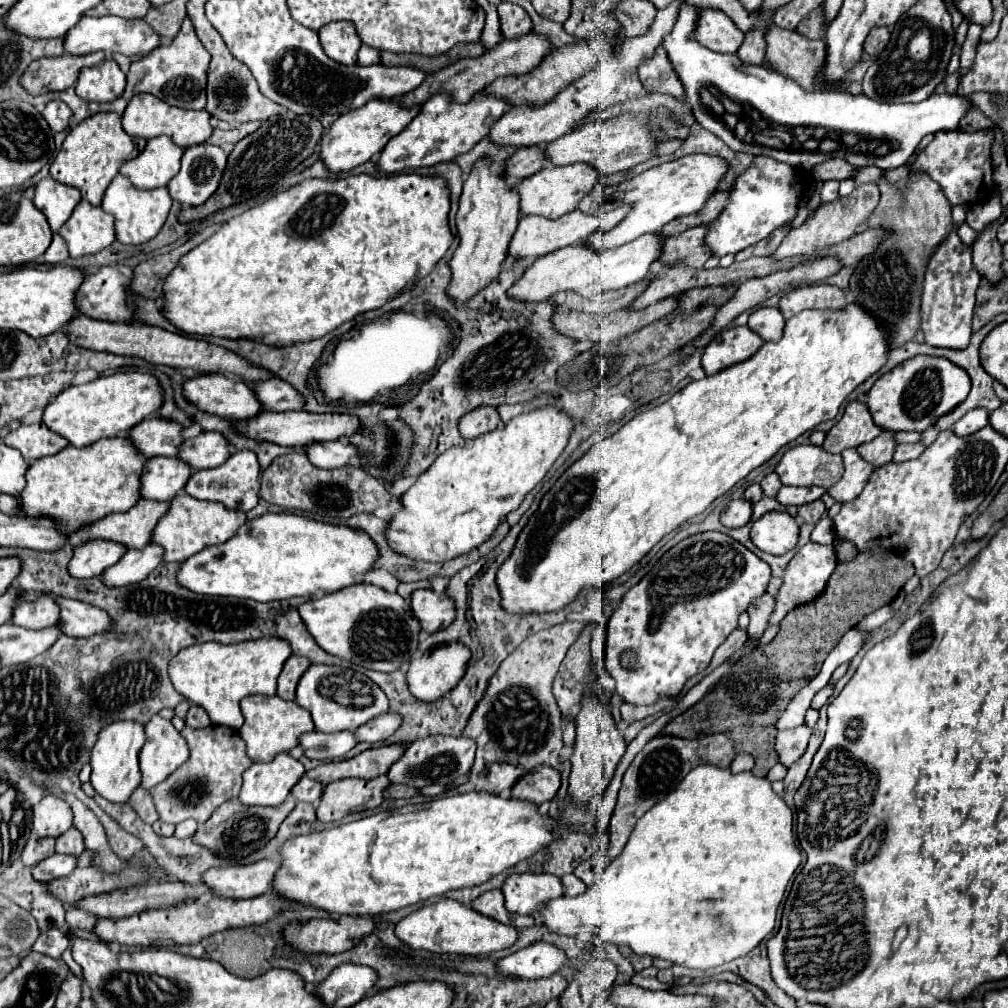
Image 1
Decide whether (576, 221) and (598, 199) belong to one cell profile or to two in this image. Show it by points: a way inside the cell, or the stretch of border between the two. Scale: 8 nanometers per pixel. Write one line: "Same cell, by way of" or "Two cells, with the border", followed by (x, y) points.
Two cells, with the border (578, 209), (578, 211), (586, 212), (588, 215), (599, 215), (600, 211), (606, 211), (611, 206), (626, 203)

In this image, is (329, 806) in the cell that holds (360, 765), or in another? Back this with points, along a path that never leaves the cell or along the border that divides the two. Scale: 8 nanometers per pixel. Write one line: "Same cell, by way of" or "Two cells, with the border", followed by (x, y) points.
Two cells, with the border (324, 787), (331, 784), (331, 782), (336, 782), (345, 778), (362, 778), (363, 780), (373, 780), (373, 778), (378, 778), (382, 775), (387, 775)

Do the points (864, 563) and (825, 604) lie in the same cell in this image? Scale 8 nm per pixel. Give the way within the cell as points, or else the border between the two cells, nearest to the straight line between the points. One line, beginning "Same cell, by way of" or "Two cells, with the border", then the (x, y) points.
Same cell, by way of (842, 602)

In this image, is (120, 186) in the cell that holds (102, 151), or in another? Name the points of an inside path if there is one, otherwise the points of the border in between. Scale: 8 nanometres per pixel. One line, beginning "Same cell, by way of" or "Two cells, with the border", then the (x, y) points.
Two cells, with the border (101, 207), (103, 196), (105, 195), (105, 190), (107, 190), (107, 188), (109, 187), (111, 180), (113, 180), (113, 178), (119, 173)

